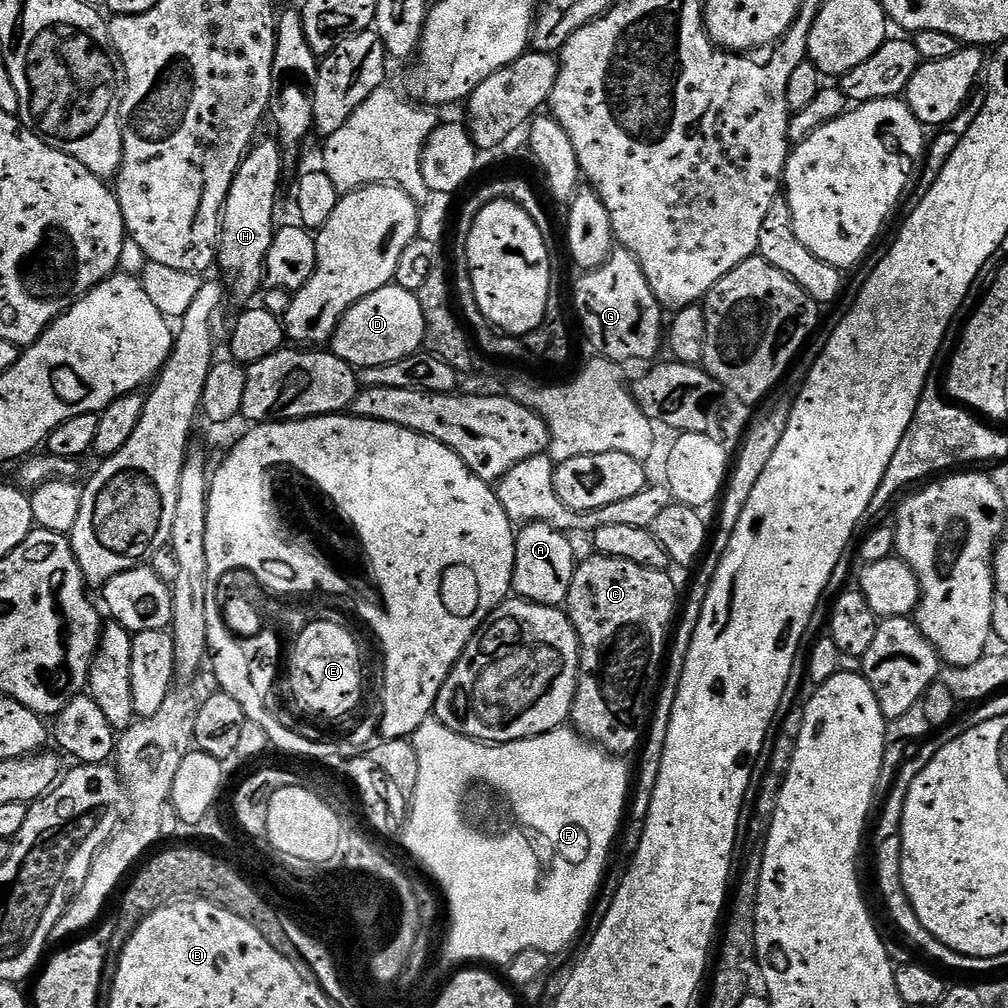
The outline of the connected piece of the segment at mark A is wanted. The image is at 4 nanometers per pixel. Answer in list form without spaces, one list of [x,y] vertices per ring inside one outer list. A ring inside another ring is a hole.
[[[543,522],[525,523],[517,531],[512,592],[519,599],[529,600],[531,604],[553,606],[563,605],[567,601],[570,594],[570,582],[574,582],[578,563],[578,555],[576,556],[568,539],[569,537],[559,528]]]

